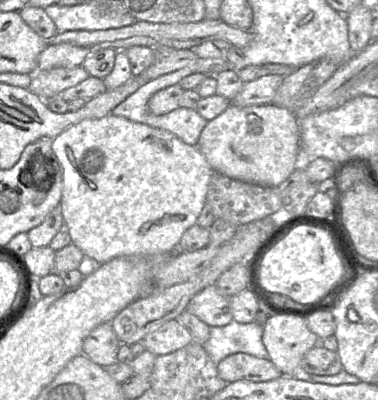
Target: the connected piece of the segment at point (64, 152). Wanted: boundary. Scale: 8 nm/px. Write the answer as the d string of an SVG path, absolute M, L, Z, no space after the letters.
M110 113L68 127L54 138L51 148L62 169L60 206L72 244L99 264L121 256L176 253L181 237L197 223L206 204L212 168L197 146L186 144L169 131Z

